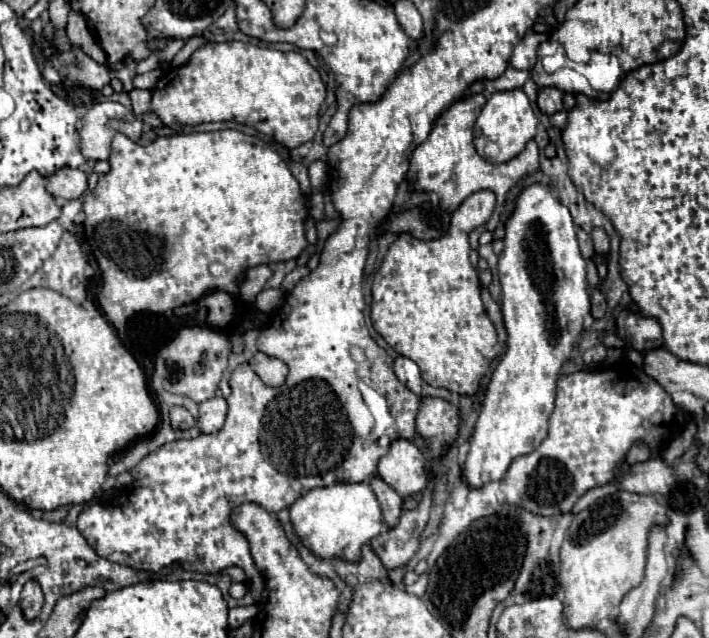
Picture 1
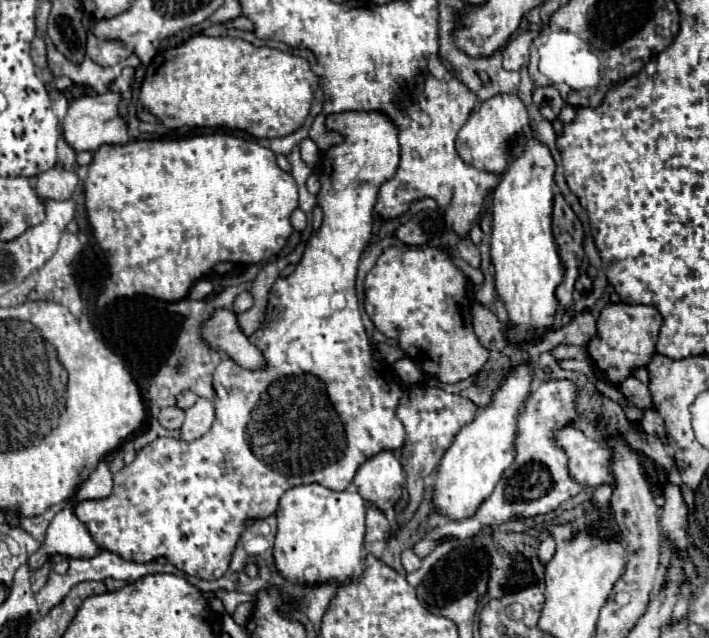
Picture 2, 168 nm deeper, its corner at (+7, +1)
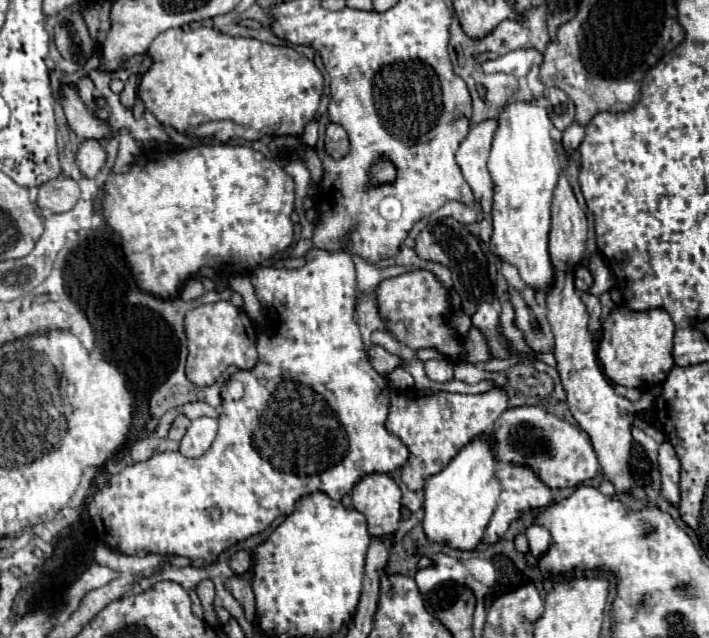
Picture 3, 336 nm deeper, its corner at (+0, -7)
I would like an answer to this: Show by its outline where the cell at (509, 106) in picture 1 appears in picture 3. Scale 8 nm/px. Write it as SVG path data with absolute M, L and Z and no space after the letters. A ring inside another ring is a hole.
M489 119L469 129L469 135L459 145L455 153L455 161L463 171L465 181L473 189L475 199L481 203L483 211L489 215L493 205L493 185L487 171L487 157L491 149L491 141L497 129L497 121Z

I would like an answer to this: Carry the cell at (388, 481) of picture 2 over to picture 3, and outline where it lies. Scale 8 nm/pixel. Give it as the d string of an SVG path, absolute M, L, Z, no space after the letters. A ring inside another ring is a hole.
M385 473L367 475L353 487L349 509L365 515L371 537L387 539L399 527L401 491Z

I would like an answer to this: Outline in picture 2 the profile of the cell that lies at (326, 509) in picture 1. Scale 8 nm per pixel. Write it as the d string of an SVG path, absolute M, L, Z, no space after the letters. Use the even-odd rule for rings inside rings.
M318 483L292 487L282 495L276 517L278 517L278 533L276 533L276 543L274 543L274 559L276 559L276 569L280 571L282 577L294 583L304 583L306 581L304 571L308 567L314 567L318 571L316 583L326 583L330 579L334 579L336 583L348 583L350 579L362 573L366 505L358 491L332 491Z

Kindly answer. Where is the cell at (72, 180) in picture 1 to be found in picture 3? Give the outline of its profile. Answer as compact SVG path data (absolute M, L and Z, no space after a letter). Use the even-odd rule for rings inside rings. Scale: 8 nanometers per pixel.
M57 177L39 187L37 207L51 209L53 213L65 213L73 209L79 199L79 185L69 177Z

